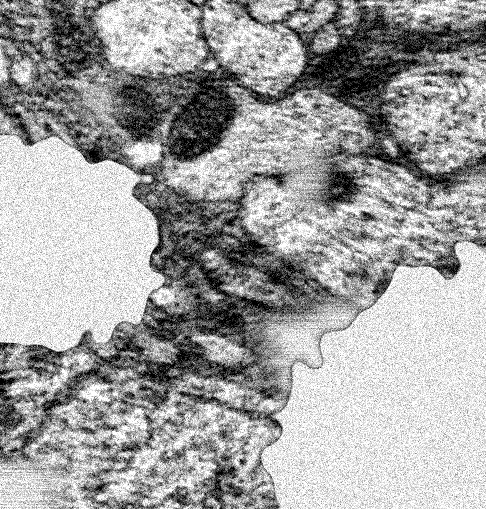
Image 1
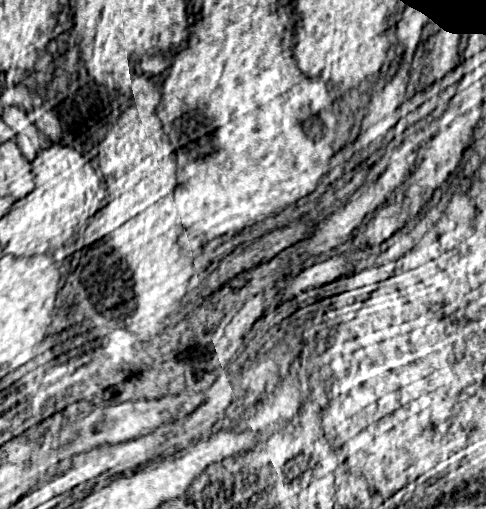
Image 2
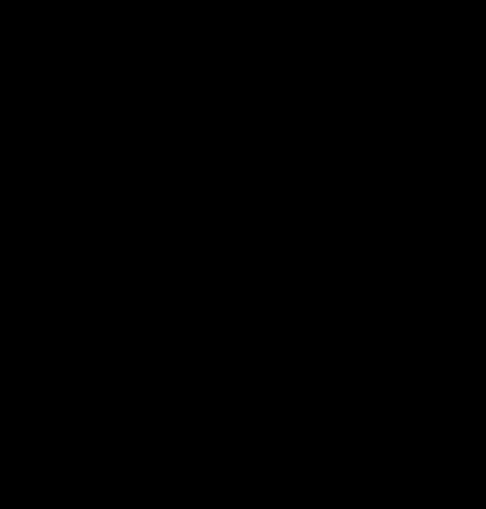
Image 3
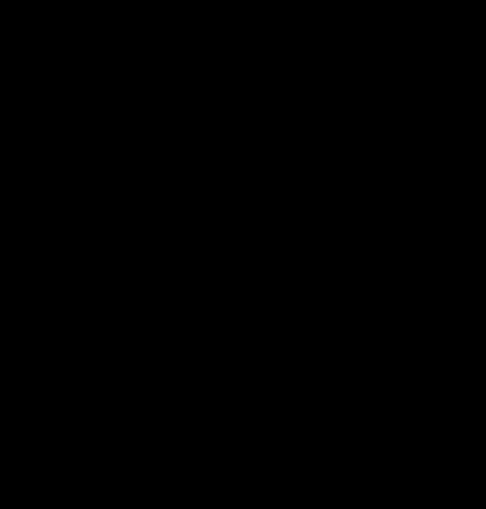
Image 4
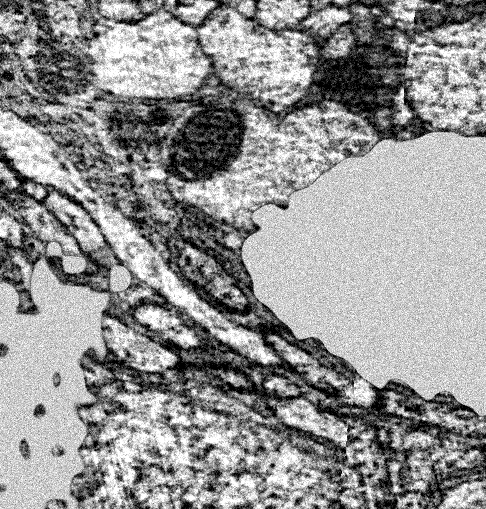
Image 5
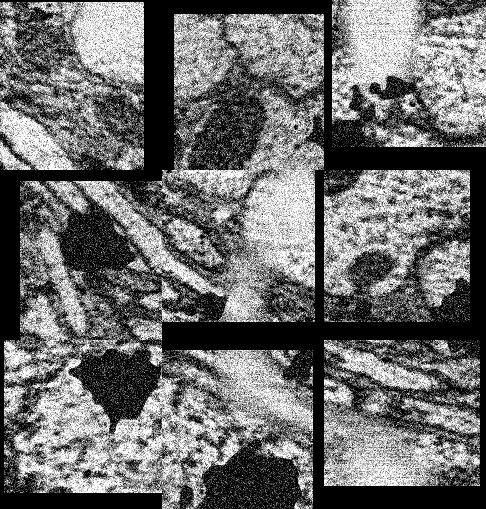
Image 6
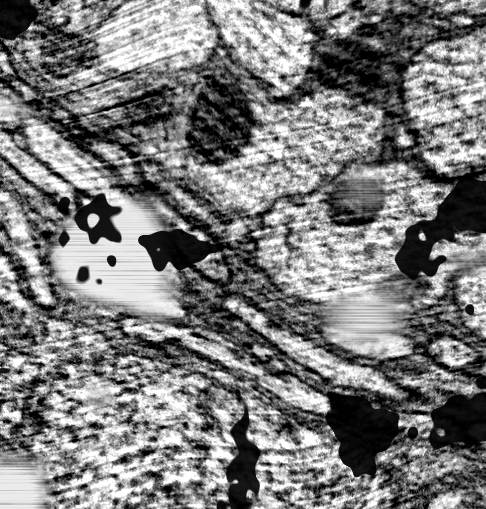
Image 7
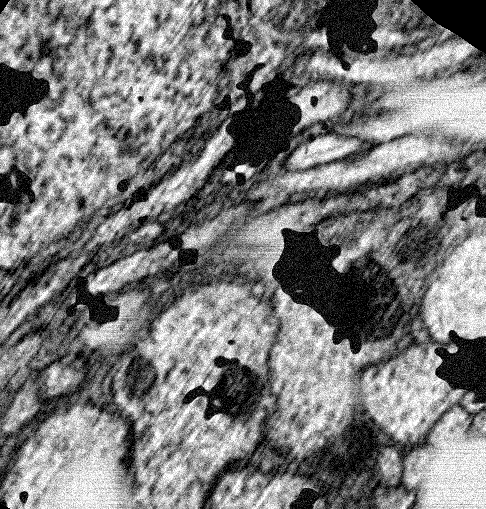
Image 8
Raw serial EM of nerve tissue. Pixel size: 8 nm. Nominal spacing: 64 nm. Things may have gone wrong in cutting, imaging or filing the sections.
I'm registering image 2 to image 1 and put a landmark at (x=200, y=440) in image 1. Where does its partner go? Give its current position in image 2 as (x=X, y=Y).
(x=405, y=324)

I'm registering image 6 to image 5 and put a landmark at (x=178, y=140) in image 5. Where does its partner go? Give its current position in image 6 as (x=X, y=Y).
(x=194, y=146)

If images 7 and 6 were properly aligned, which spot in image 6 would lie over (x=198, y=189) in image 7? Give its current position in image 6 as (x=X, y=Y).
(x=181, y=183)

